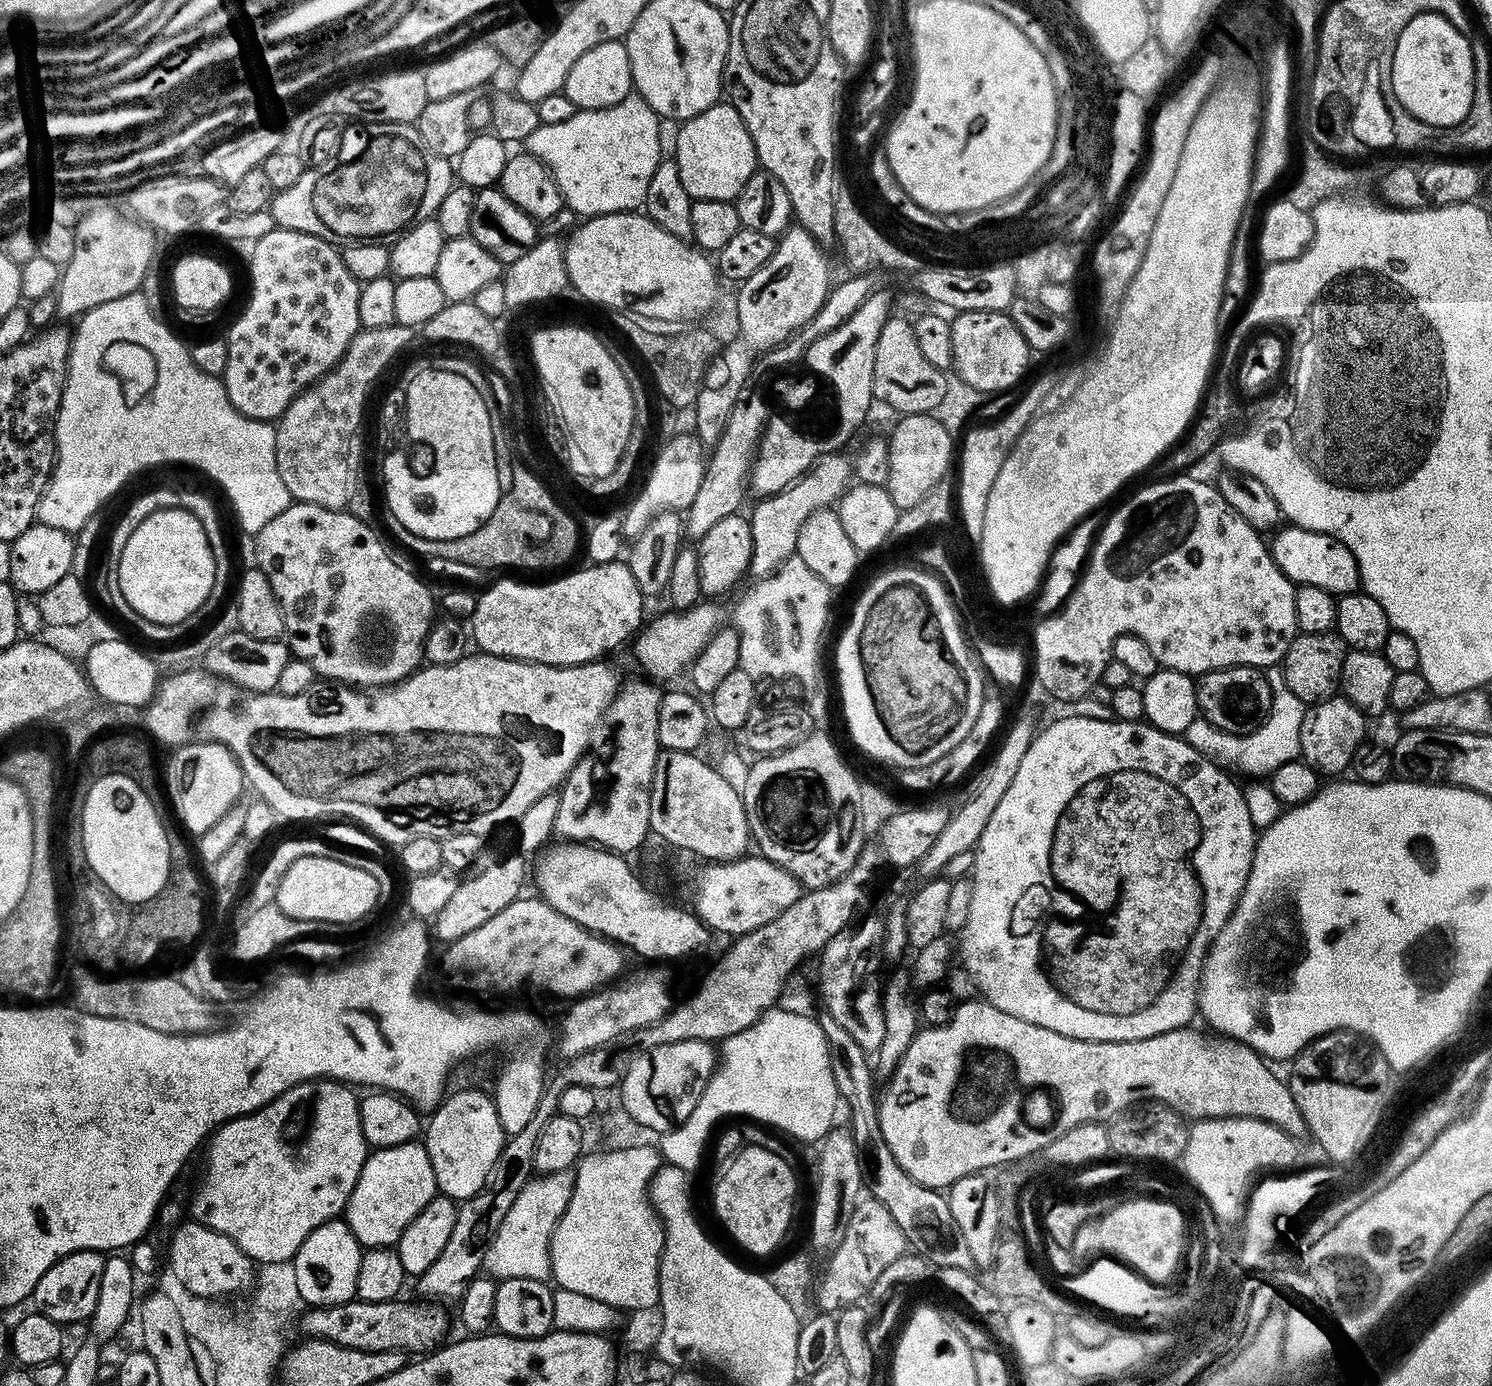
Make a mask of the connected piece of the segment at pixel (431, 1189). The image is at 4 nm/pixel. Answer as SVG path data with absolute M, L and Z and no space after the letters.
M413 1142L402 1146L378 1148L365 1160L362 1174L350 1194L348 1207L344 1209L342 1216L348 1221L354 1238L358 1238L358 1242L365 1249L390 1248L402 1238L402 1230L406 1230L406 1226L410 1226L410 1222L418 1218L422 1206L426 1206L426 1202L430 1202L436 1195L438 1189L434 1178L434 1166L430 1166L430 1158L423 1143Z

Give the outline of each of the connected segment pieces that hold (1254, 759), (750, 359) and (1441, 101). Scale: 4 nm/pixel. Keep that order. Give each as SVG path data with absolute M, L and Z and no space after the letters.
M1272 665L1265 669L1264 673L1267 681L1270 682L1271 710L1268 711L1268 719L1264 720L1258 730L1238 736L1218 730L1209 720L1199 716L1184 733L1184 739L1188 744L1225 771L1247 772L1250 778L1269 777L1278 766L1299 759L1302 720L1308 709L1308 706L1286 686L1284 671L1279 665Z
M797 224L793 225L779 237L770 262L766 262L766 266L762 266L758 274L750 274L750 278L746 278L739 285L740 293L736 296L736 324L740 327L740 337L725 352L723 349L713 356L704 372L704 383L700 385L696 395L697 428L694 435L705 449L715 448L718 438L722 438L722 430L726 430L730 410L734 410L734 402L738 402L738 394L742 394L742 390L749 383L748 375L753 375L754 361L757 357L780 344L785 344L800 329L811 324L814 314L818 314L818 310L824 305L824 300L830 291L828 260L824 257L824 252L825 249L806 229Z
M1436 12L1410 18L1394 46L1392 85L1398 102L1414 118L1435 128L1449 128L1462 122L1470 114L1476 85L1476 63L1469 37Z

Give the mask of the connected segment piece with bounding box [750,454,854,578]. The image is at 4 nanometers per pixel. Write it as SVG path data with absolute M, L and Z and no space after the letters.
M829 454L816 461L795 484L783 488L778 494L763 497L753 512L750 512L752 522L752 551L751 575L756 578L769 576L778 570L796 551L798 534L810 518L810 514L819 512L821 508L832 508L840 497L848 491L853 479L853 461L844 454Z

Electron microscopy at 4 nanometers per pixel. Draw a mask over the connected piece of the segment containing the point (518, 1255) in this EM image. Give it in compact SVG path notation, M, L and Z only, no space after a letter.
M571 1171L549 1172L528 1181L528 1185L514 1198L514 1206L506 1210L490 1250L486 1250L483 1271L497 1281L506 1279L536 1279L547 1281L552 1275L551 1236L559 1220L566 1213L572 1197Z

